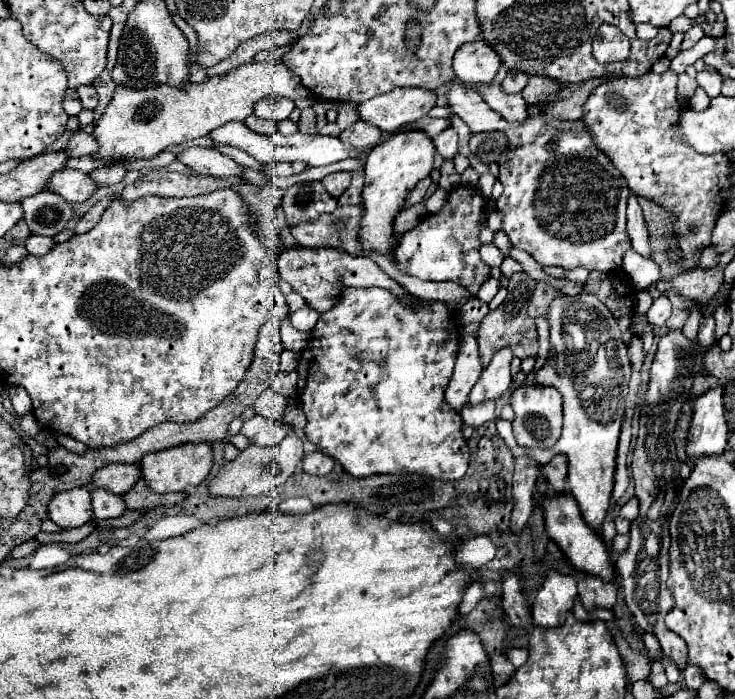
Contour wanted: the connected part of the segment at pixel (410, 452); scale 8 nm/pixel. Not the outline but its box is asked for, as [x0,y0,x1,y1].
[298,288,470,482]

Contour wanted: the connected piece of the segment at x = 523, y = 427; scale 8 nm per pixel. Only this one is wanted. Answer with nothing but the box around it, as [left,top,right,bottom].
[512,384,562,448]

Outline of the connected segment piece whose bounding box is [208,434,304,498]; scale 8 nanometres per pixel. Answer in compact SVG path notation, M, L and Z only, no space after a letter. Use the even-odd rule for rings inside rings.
M288 436L284 438L278 446L272 448L262 448L262 446L248 446L246 450L242 450L234 460L226 462L220 472L214 476L214 480L210 482L208 490L212 498L240 498L240 496L260 496L266 494L268 490L272 490L274 486L284 484L296 470L296 464L302 460L304 450L302 450L302 440L298 436Z

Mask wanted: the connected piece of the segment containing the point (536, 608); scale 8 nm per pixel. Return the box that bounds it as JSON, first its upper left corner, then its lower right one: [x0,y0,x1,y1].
[532,570,576,626]

